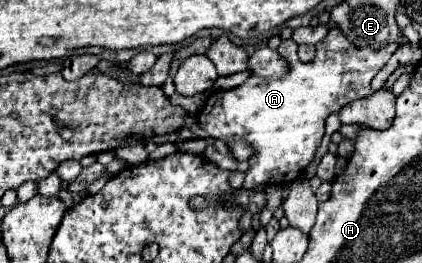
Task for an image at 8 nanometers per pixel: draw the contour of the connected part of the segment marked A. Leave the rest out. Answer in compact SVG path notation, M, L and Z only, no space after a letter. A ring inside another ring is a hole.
M331 27L327 37L317 43L315 59L311 63L301 63L297 59L297 43L293 39L284 40L277 51L291 67L285 79L261 79L251 75L239 87L215 91L199 113L201 129L213 139L223 139L227 143L245 141L253 147L249 171L243 179L245 189L269 183L289 183L311 163L325 135L327 115L339 111L345 103L371 95L371 79L389 61L397 47L399 43L389 43L379 51L373 51L371 47L357 49L337 27Z

